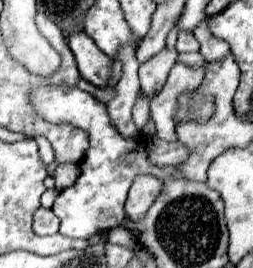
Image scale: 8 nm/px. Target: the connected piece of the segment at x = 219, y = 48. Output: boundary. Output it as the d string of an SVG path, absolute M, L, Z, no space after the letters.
M208 19L202 22L202 26L198 26L193 31L193 34L200 42L200 54L204 56L206 62L218 62L222 60L226 54L230 54L230 46L220 40L220 38L214 38L208 30Z

